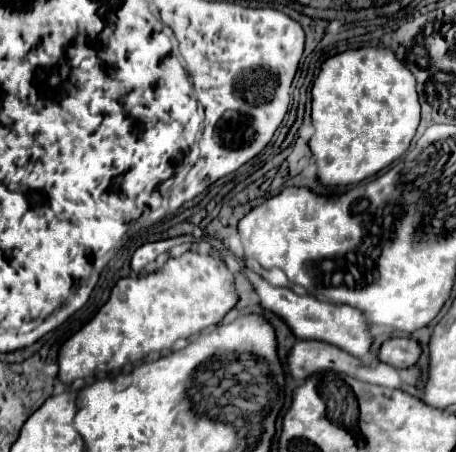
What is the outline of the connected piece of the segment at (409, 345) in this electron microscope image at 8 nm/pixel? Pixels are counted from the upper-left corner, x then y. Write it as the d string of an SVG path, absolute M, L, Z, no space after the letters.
M389 338L379 348L379 360L393 368L411 368L421 356L421 348L411 338Z

